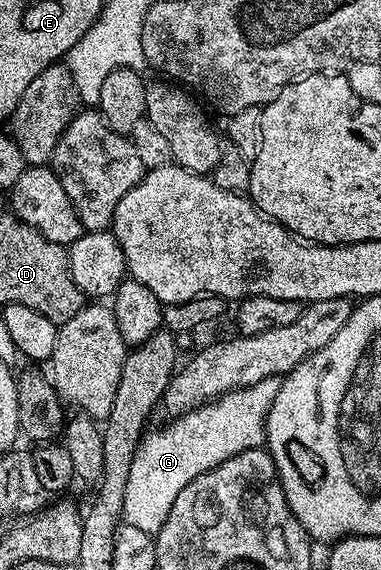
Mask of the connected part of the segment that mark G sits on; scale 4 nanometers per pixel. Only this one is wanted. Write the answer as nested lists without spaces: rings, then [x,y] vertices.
[[[267,377],[256,384],[242,387],[224,394],[220,398],[215,398],[203,406],[191,410],[189,413],[177,415],[168,426],[149,431],[141,439],[139,448],[136,449],[134,460],[130,466],[130,477],[127,481],[125,499],[128,501],[128,514],[132,516],[132,524],[151,535],[155,535],[161,530],[162,524],[170,514],[174,501],[182,488],[204,474],[224,463],[230,456],[241,454],[243,451],[257,449],[265,443],[265,424],[268,418],[269,408],[271,408],[274,397],[278,394],[283,382],[283,377]]]

